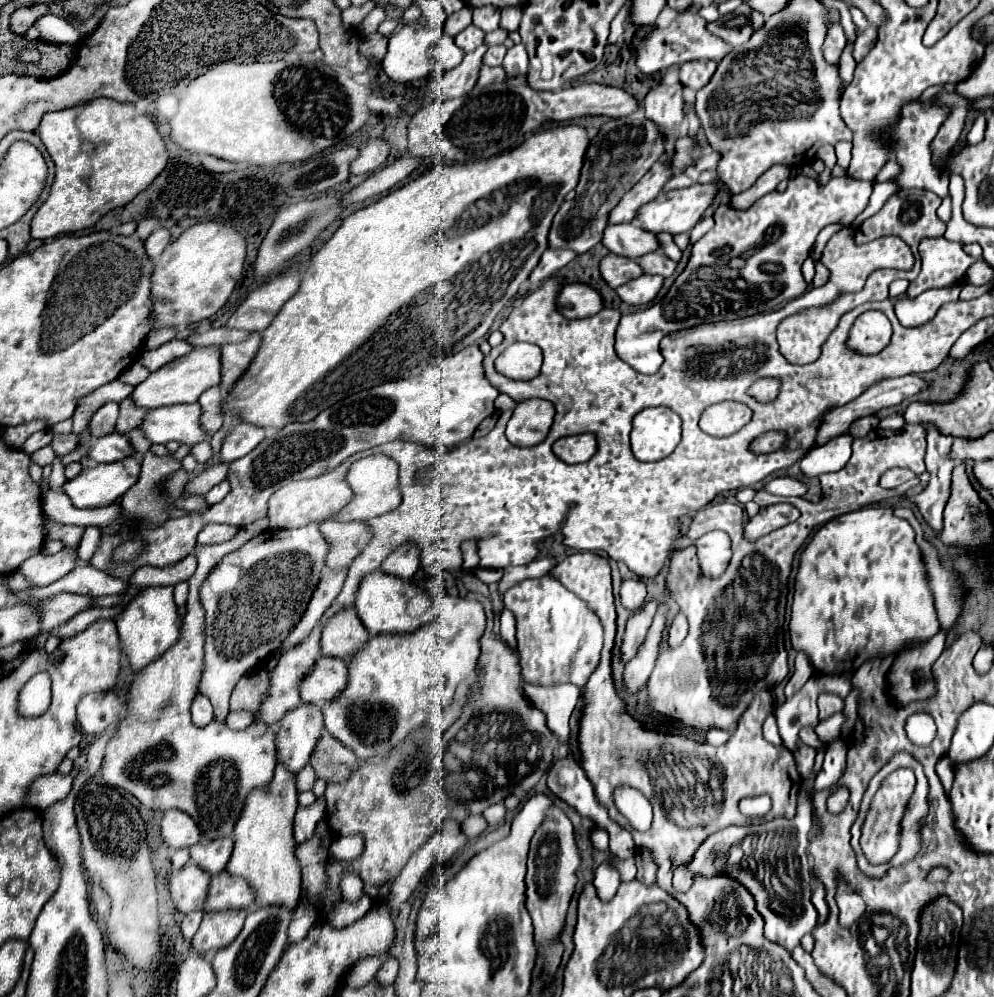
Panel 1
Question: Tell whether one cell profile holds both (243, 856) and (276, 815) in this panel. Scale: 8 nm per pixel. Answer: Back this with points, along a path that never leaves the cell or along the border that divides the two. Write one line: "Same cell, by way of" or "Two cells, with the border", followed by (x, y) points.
Same cell, by way of (260, 837)

